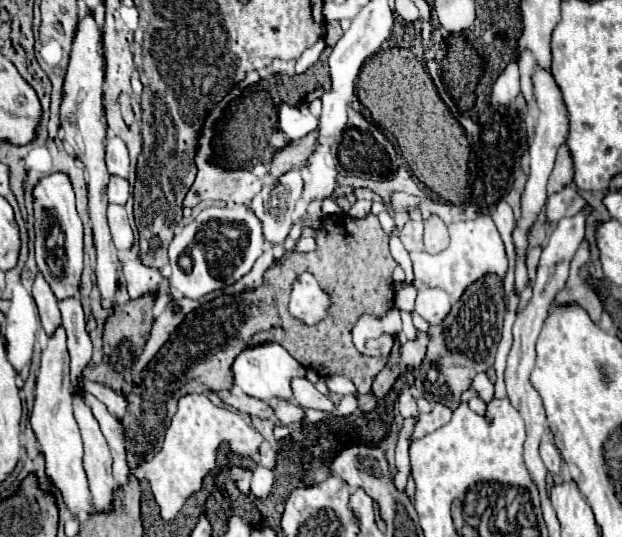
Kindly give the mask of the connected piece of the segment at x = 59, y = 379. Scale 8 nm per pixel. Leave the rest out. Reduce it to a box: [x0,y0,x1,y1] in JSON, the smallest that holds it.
[31,325,93,515]

